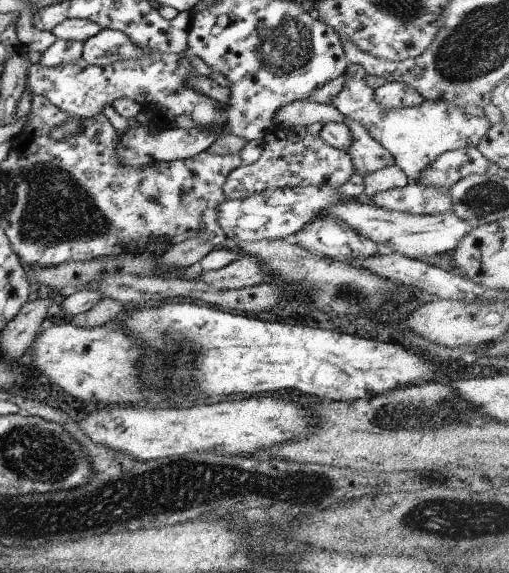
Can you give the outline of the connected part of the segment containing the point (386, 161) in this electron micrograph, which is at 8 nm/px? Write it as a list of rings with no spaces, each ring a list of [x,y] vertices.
[[[369,133],[363,137],[352,137],[351,147],[346,152],[352,157],[354,169],[362,178],[383,167],[396,165],[393,155]]]

